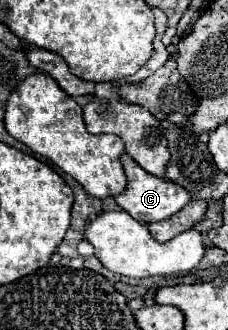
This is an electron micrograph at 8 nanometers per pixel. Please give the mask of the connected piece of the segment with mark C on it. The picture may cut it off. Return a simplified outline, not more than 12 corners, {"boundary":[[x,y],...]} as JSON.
{"boundary":[[121,154],[127,186],[115,196],[137,222],[167,220],[191,200],[179,184]]}

